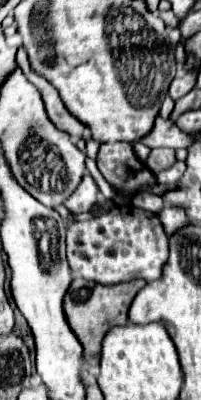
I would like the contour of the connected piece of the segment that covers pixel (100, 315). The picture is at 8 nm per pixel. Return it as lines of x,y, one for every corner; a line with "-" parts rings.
76,278
72,286
68,288
68,294
64,298
64,310
68,314
68,322
76,336
80,336
80,342
84,346
84,362
88,370
96,376
100,366
100,354
102,354
102,338
104,334
114,328
128,322
128,308
138,294
138,290
144,288
144,280
132,280
126,284
116,286
102,286
96,282
86,282
84,278

